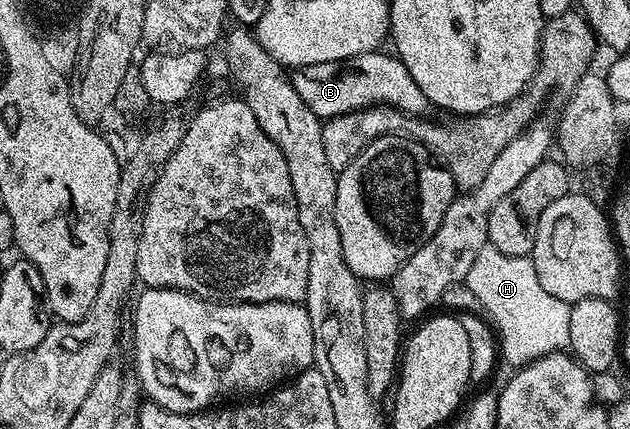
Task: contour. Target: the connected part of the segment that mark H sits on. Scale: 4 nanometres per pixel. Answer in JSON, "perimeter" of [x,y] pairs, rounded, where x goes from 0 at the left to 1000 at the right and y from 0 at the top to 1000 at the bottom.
{"perimeter":[[[773,569],[748,615],[740,660],[765,716],[771,716],[775,748],[784,760],[790,788],[792,821],[813,855],[838,851],[857,832],[903,811],[908,711],[892,697],[879,697],[879,688],[854,660],[854,632],[848,632],[843,597],[797,594],[797,585]]]}

